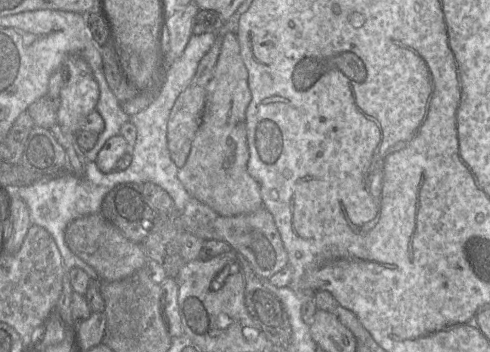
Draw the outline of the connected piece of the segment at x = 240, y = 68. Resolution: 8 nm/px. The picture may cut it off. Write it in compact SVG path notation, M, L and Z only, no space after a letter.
M235 32L223 36L223 44L214 70L214 77L208 84L201 124L192 141L185 165L178 170L178 179L191 197L208 205L221 216L237 216L253 213L263 207L258 182L248 173L249 150L247 145L246 110L251 101L248 87L248 72L240 54Z

